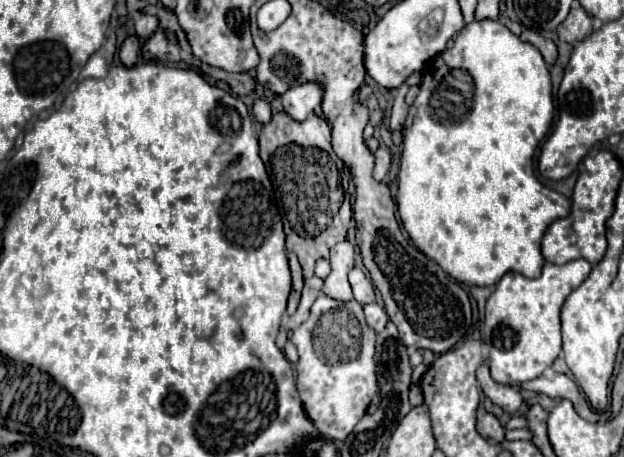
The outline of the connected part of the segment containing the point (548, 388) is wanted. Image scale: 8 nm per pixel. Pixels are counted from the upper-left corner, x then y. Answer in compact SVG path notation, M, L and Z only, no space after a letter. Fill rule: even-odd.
M557 374L553 380L547 380L547 378L541 376L541 378L535 378L535 380L525 382L525 384L521 384L521 386L523 386L525 390L543 392L543 394L547 394L547 396L551 396L551 398L567 398L567 400L573 402L573 406L575 406L575 410L577 410L577 414L579 414L581 418L585 418L585 420L589 420L589 422L599 422L599 420L601 420L601 414L589 408L585 396L583 396L583 394L579 392L579 388L577 388L577 384L575 384L571 378L567 378L565 374Z

